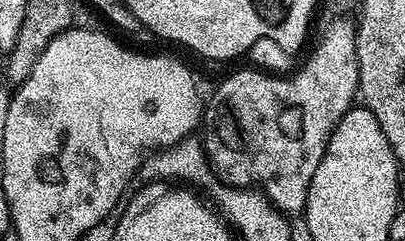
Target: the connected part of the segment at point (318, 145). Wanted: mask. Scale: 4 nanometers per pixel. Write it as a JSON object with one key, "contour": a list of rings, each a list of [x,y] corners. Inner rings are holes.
{"contour":[[[338,20],[335,24],[330,24],[326,28],[326,33],[322,36],[322,41],[314,48],[314,53],[306,60],[306,65],[299,72],[294,72],[291,76],[269,76],[266,72],[257,72],[254,68],[242,68],[239,72],[234,72],[218,89],[214,92],[214,125],[206,132],[206,144],[204,140],[204,156],[210,159],[210,164],[214,167],[214,172],[223,180],[230,184],[231,189],[246,190],[251,186],[257,186],[264,193],[267,200],[283,214],[290,212],[301,213],[306,207],[306,195],[310,189],[312,178],[316,174],[316,166],[320,166],[320,158],[326,153],[326,144],[330,140],[330,135],[334,133],[334,127],[342,121],[345,112],[349,112],[359,95],[358,86],[358,55],[356,54],[356,28],[353,23],[346,20]]]}

